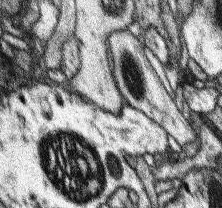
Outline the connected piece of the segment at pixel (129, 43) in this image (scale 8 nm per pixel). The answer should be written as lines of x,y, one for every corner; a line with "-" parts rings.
128,30
114,31
108,35
108,49
111,53
113,63
112,76
121,94
122,101
141,110
151,121
160,125
179,145
186,143
197,143
198,135
196,130
181,116
175,103
165,91
155,71
149,66
147,58
143,54
143,44
139,37
133,36

